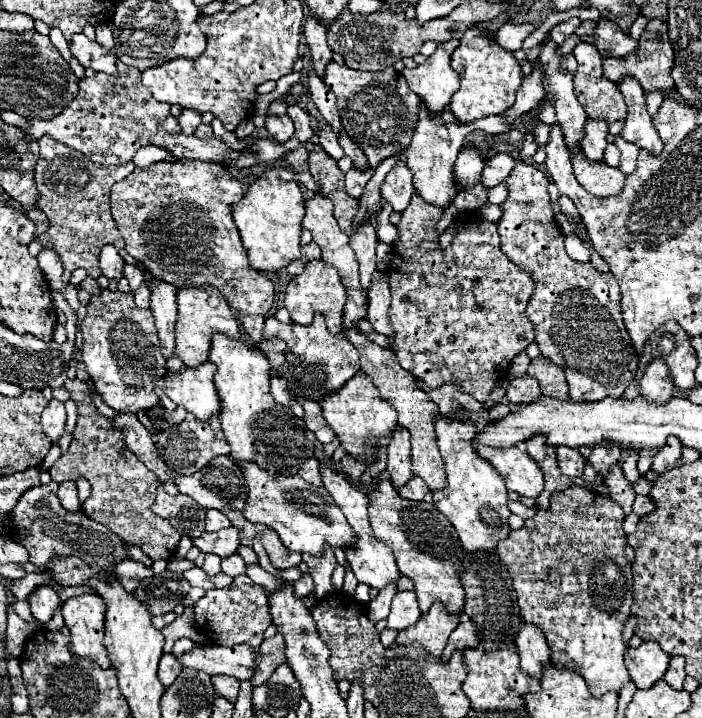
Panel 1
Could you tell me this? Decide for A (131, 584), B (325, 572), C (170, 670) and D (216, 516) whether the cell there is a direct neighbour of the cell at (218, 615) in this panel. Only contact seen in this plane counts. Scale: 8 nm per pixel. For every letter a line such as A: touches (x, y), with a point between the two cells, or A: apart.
A: apart
B: apart
C: apart
D: apart

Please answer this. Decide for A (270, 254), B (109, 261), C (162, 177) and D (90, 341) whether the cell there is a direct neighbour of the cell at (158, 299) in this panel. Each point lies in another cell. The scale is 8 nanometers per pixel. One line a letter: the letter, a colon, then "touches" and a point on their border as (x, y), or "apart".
A: apart
B: apart
C: touches (165, 281)
D: touches (157, 334)

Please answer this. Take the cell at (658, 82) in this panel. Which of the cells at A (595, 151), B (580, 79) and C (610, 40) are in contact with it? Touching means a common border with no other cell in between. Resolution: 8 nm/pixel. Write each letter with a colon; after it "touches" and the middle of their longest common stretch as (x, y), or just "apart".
A: apart
B: touches (604, 75)
C: touches (622, 55)

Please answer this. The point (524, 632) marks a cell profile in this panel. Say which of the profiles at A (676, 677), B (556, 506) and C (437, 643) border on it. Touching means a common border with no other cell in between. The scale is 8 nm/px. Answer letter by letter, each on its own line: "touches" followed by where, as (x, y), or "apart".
A: apart
B: touches (544, 636)
C: apart

